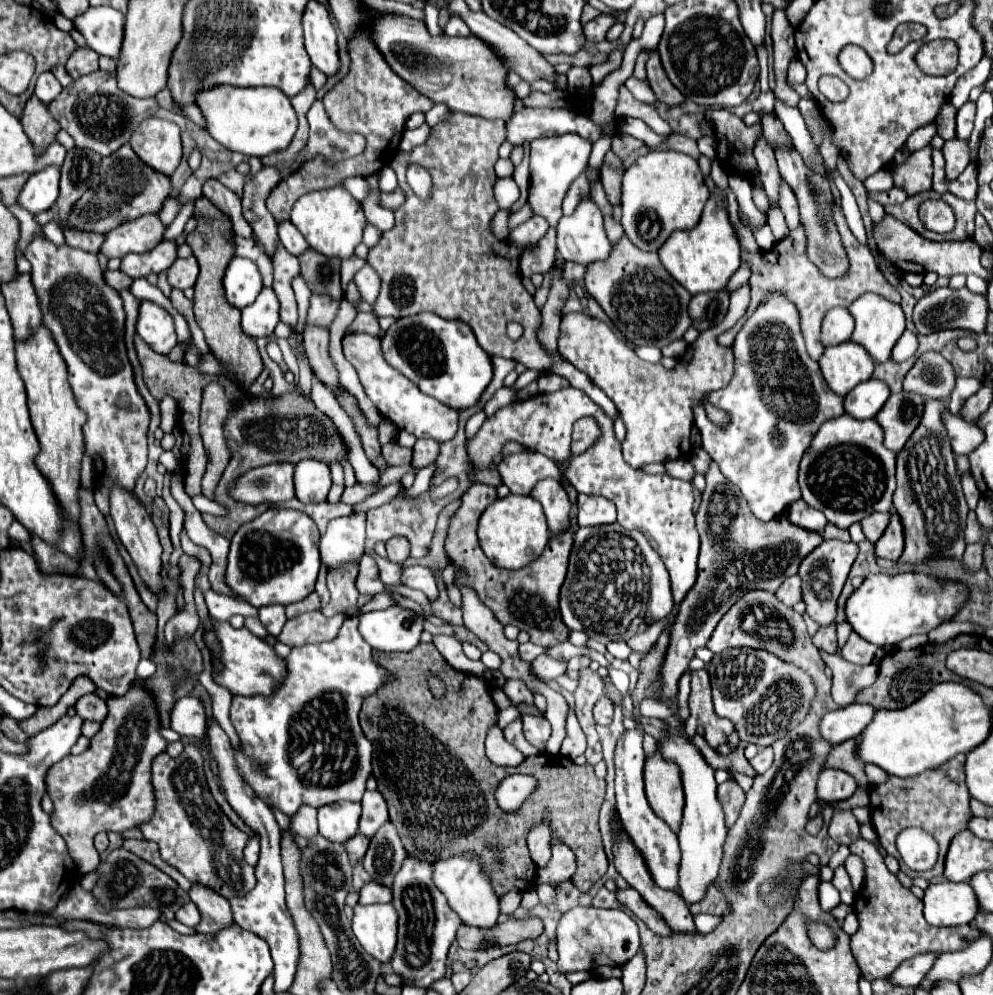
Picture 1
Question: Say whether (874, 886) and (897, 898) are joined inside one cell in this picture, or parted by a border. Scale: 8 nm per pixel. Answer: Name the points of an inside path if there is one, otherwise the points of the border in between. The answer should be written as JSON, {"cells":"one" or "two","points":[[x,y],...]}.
{"cells":"one","points":[[886,894]]}

